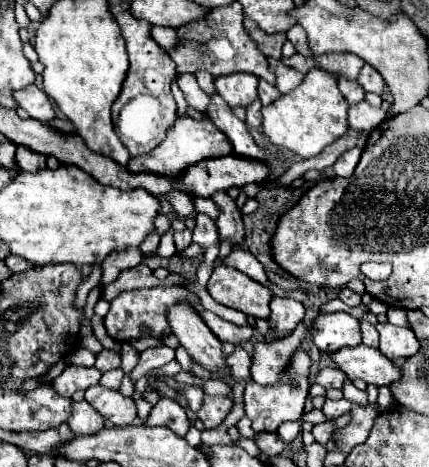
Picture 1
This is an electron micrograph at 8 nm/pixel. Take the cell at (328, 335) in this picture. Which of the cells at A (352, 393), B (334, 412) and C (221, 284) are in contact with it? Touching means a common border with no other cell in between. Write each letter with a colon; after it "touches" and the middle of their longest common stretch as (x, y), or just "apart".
A: apart
B: apart
C: apart

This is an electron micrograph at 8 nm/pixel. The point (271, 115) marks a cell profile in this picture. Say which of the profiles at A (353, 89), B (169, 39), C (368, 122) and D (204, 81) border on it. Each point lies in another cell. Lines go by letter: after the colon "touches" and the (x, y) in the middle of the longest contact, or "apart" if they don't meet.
A: touches (341, 92)
B: apart
C: touches (347, 117)
D: apart

